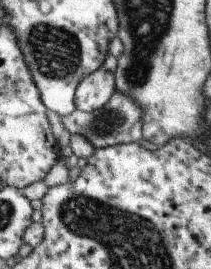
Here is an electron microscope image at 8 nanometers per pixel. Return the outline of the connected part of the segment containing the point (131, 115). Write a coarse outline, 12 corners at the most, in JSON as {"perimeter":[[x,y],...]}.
{"perimeter":[[117,90],[99,111],[62,116],[94,148],[139,143],[144,110]]}

